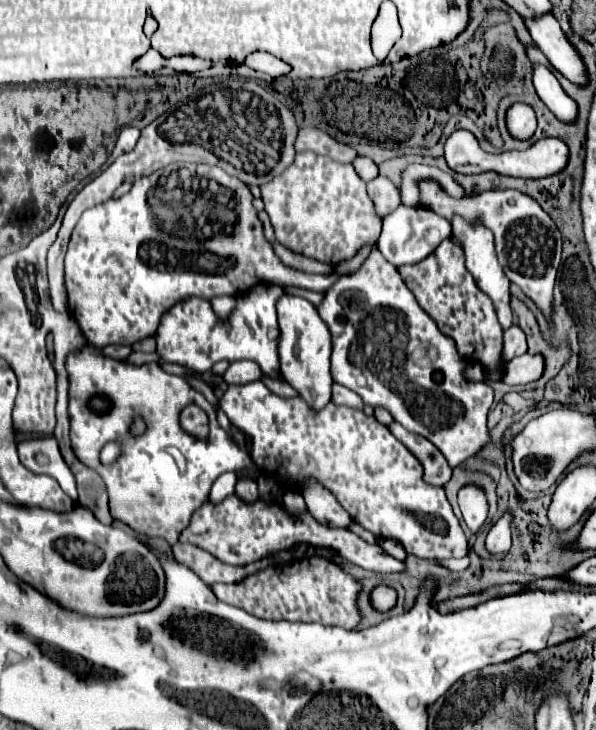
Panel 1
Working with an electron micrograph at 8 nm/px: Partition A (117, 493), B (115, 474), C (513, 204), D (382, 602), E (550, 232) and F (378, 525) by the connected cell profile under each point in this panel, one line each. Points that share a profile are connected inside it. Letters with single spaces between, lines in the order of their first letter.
A B
C E
D
F

